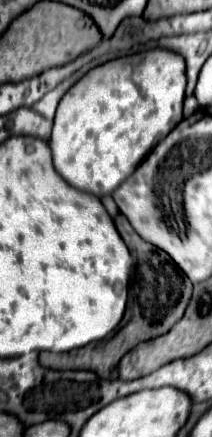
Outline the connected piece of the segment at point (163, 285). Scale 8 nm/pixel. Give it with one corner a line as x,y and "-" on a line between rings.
122,213
114,217
114,225
134,257
134,273
130,281
130,297
128,297
128,309
126,309
126,317
130,317
128,323
122,325
116,331
116,335
112,335
110,339
100,341
100,343
88,343
84,349
80,347
68,353
50,353
50,351
46,353
44,351
40,353
40,365
54,367
54,369
92,369
98,375
104,375
106,379
116,379
116,369
118,369
120,359
132,347
136,347
136,343
168,333
174,327
174,323
184,315
184,309
192,297
192,281
170,259
168,253
144,241
132,229
128,219
124,219

